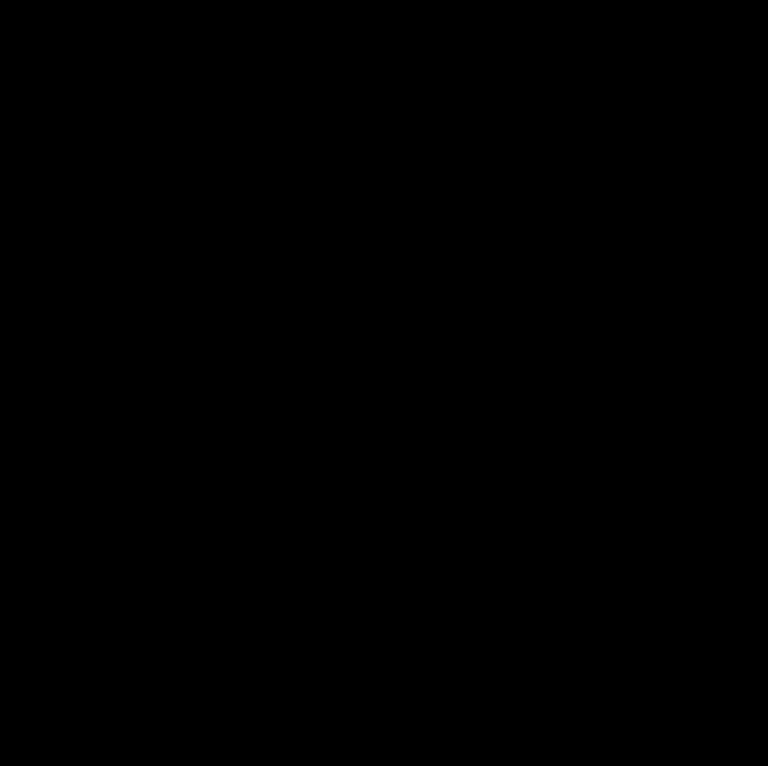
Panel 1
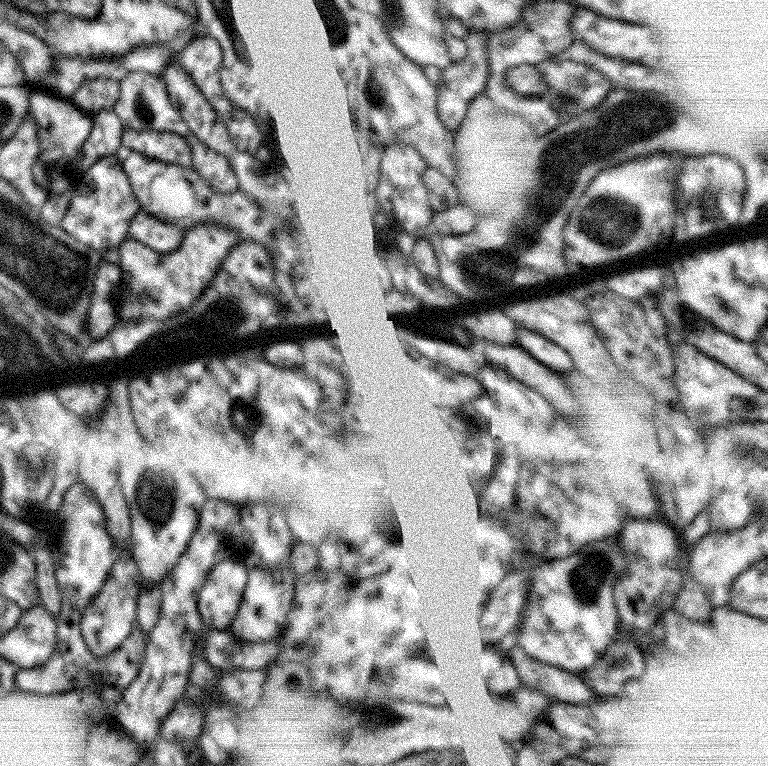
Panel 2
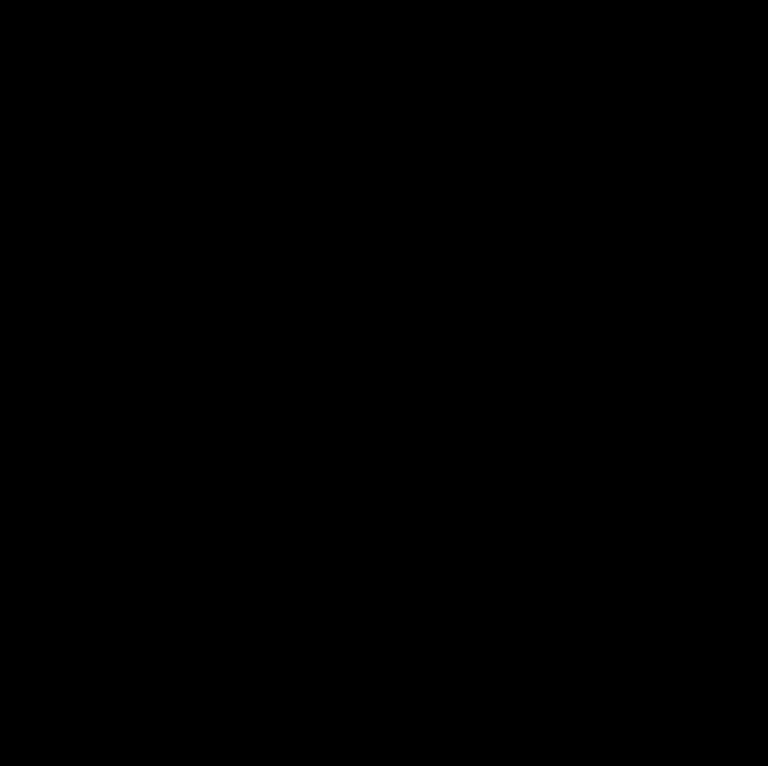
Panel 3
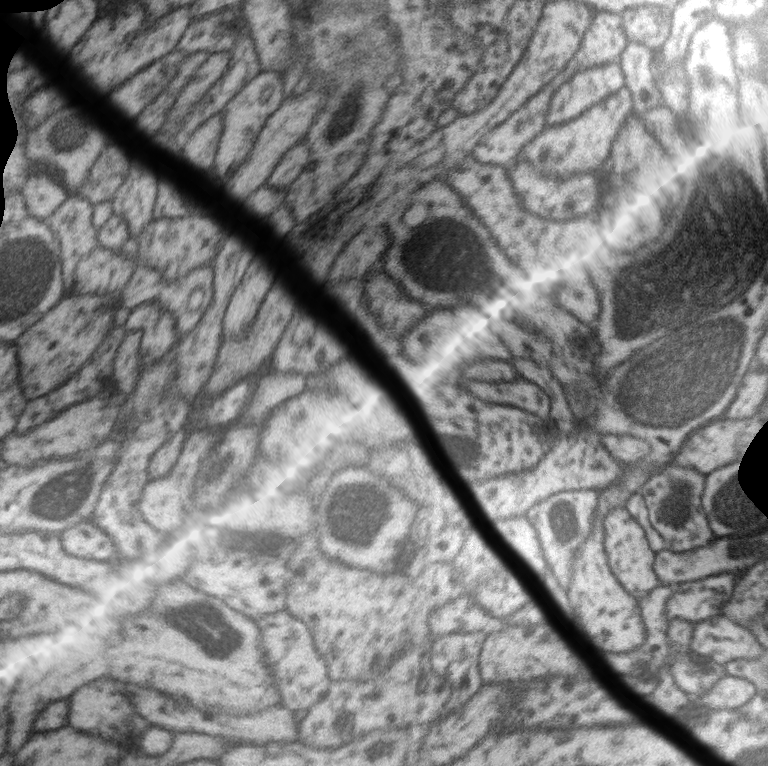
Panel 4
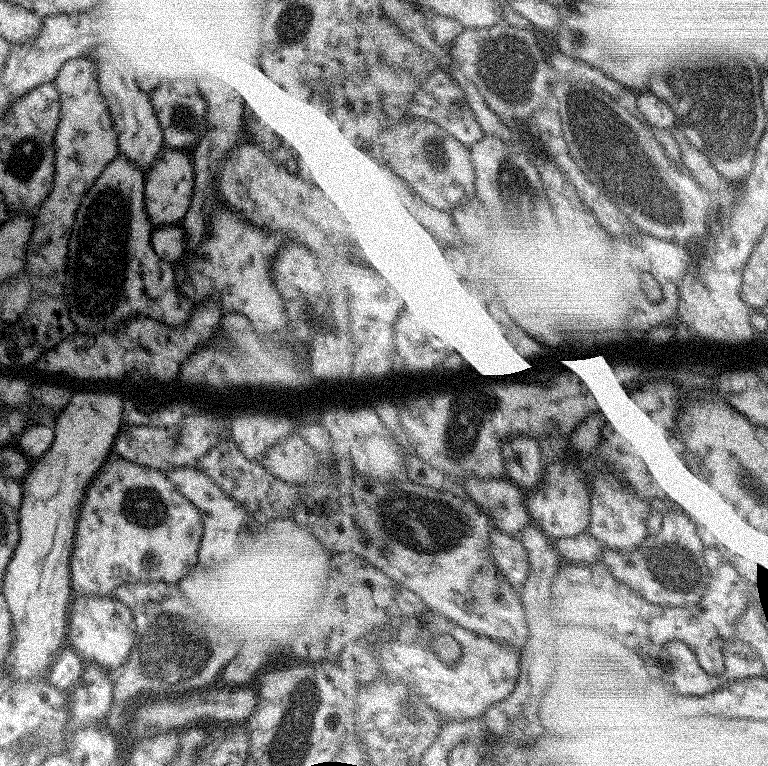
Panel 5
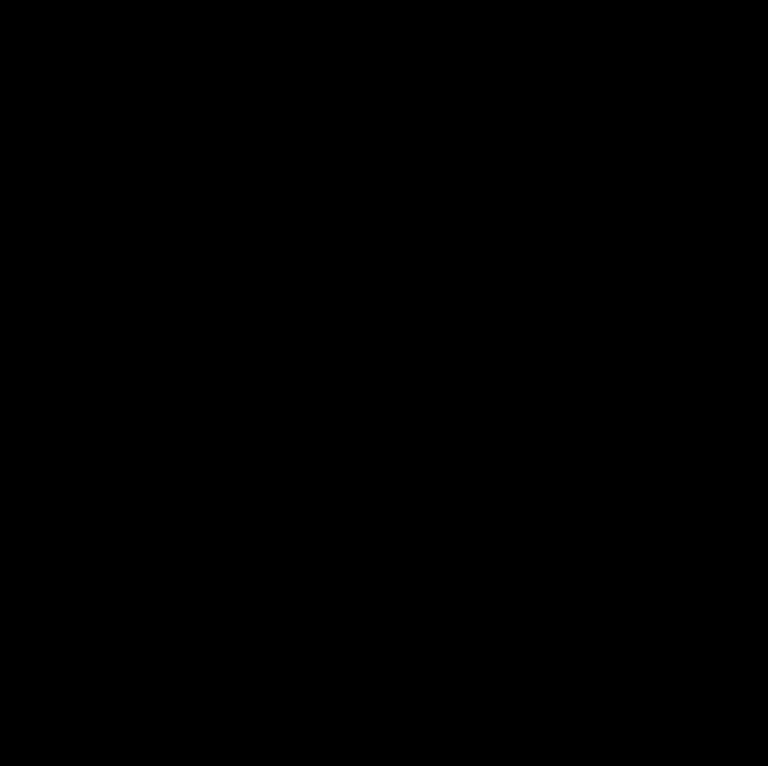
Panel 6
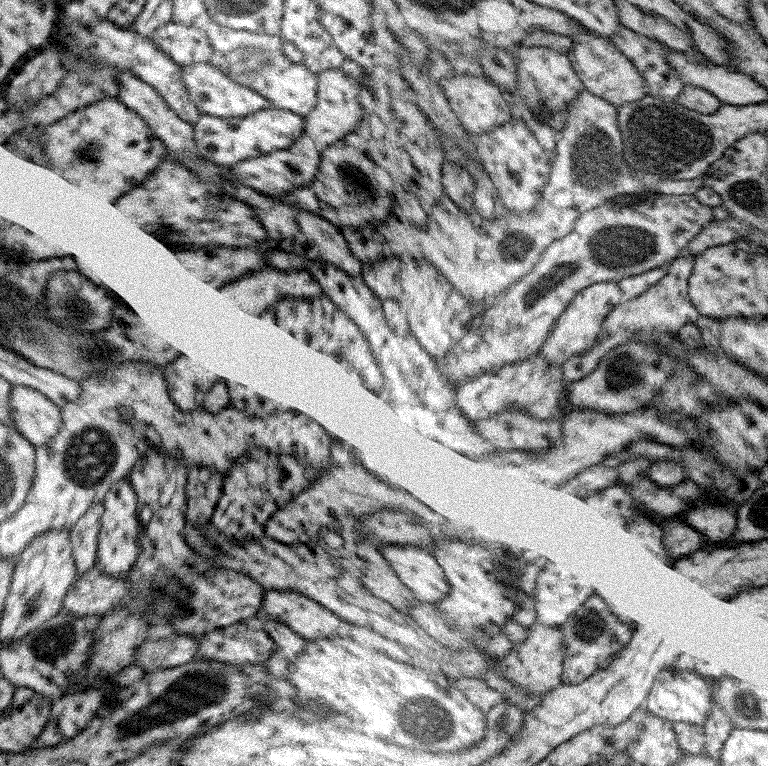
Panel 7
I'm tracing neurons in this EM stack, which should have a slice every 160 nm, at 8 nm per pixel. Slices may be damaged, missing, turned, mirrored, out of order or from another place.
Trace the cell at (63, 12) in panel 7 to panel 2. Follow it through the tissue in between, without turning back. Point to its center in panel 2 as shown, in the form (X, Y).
(13, 163)

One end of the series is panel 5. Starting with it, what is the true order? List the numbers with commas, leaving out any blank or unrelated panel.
5, 2, 4, 7

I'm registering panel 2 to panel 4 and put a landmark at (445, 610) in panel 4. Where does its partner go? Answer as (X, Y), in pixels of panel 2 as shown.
(301, 630)

